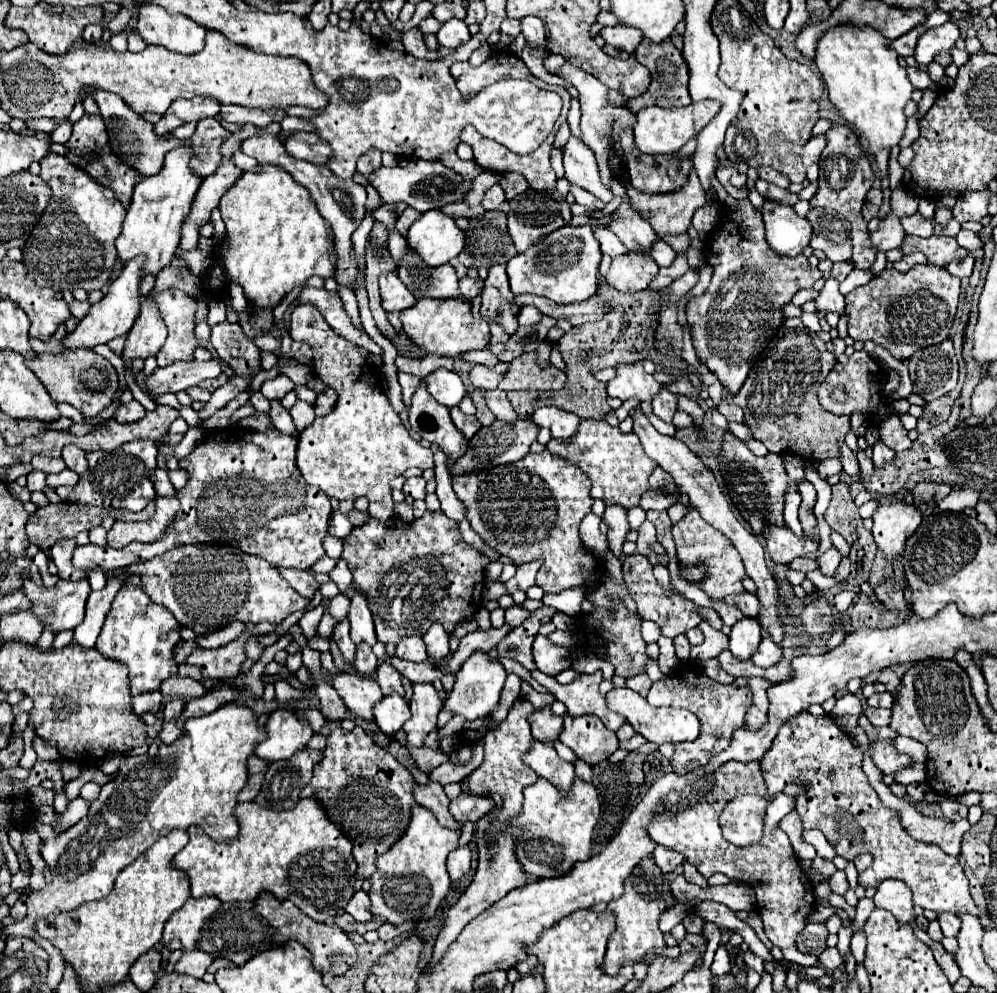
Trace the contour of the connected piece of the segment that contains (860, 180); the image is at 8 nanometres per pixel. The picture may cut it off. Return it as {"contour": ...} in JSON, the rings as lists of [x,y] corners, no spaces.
{"contour":[[[832,126],[826,134],[826,148],[822,150],[822,160],[820,160],[820,180],[818,180],[818,192],[812,196],[810,206],[824,206],[824,208],[834,208],[846,216],[846,220],[852,224],[852,246],[854,254],[850,258],[850,264],[860,270],[868,270],[874,260],[876,260],[876,250],[872,248],[868,240],[868,222],[862,218],[860,210],[866,198],[866,192],[872,188],[874,172],[870,168],[868,158],[862,154],[858,146],[858,138],[852,130],[846,126]]]}

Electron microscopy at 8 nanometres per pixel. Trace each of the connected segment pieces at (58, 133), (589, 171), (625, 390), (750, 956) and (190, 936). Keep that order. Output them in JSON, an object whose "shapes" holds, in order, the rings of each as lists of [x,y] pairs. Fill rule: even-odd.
{"shapes":[[[[64,120],[64,122],[56,124],[56,128],[50,136],[52,136],[52,142],[62,142],[64,144],[70,138],[70,134],[72,134],[72,122]]],[[[572,134],[568,138],[566,146],[562,146],[562,156],[564,156],[566,178],[570,184],[576,184],[576,186],[592,192],[602,202],[610,202],[614,198],[612,192],[600,182],[594,154],[578,136]]],[[[640,362],[618,366],[616,378],[608,382],[608,396],[620,400],[636,398],[638,402],[652,402],[652,398],[662,390],[662,384],[648,374]]],[[[747,950],[744,953],[744,962],[747,965],[747,967],[749,969],[753,969],[756,972],[758,972],[759,974],[761,974],[761,976],[764,973],[764,961],[756,956],[754,953],[752,953],[750,950]]],[[[214,896],[206,898],[188,898],[188,902],[176,910],[170,920],[164,926],[164,948],[178,938],[182,942],[182,948],[196,950],[198,948],[198,936],[202,934],[204,922],[220,908],[220,900]]]]}

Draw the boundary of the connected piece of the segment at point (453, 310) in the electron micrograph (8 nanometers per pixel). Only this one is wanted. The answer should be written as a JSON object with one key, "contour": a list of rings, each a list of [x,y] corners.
{"contour":[[[420,298],[410,310],[400,312],[400,320],[408,340],[420,346],[426,354],[456,358],[470,350],[484,350],[490,342],[488,324],[478,322],[470,312],[470,304],[462,300]]]}

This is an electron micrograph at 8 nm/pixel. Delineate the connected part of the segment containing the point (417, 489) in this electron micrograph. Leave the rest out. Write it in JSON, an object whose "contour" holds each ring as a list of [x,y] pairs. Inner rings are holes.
{"contour":[[[420,476],[420,478],[410,478],[410,480],[406,480],[406,484],[404,484],[402,490],[404,490],[406,498],[418,500],[418,498],[426,498],[424,488],[426,488],[426,480]]]}

